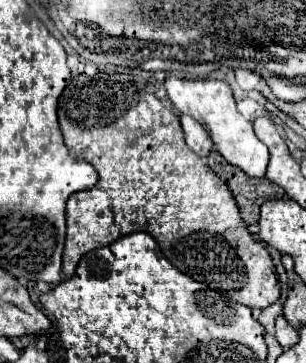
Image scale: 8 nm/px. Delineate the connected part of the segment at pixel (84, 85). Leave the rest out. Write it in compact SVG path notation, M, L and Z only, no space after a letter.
M121 66L103 68L93 78L79 74L67 84L59 98L59 124L69 152L93 164L99 174L99 180L93 188L75 192L67 200L67 242L63 252L63 272L71 278L85 252L103 248L131 232L147 232L157 240L165 258L193 280L203 282L211 290L217 290L243 306L271 306L281 294L281 284L265 244L251 236L247 224L241 220L231 190L207 166L205 158L193 154L187 148L179 116L149 92L147 80L141 74L141 70Z

